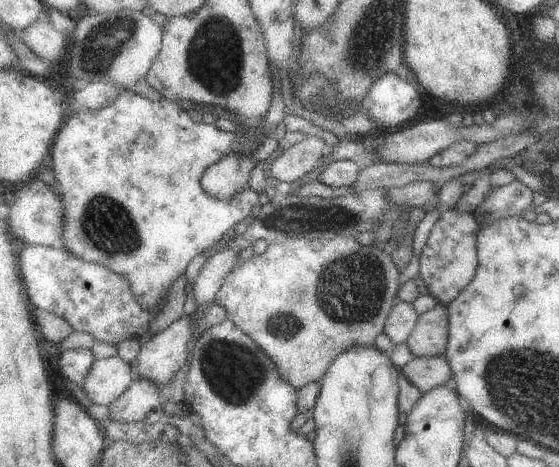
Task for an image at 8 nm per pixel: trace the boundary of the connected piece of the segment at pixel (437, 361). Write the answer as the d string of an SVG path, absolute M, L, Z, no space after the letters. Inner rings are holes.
M445 356L412 357L401 368L404 378L420 392L430 392L433 388L452 381L453 372Z

